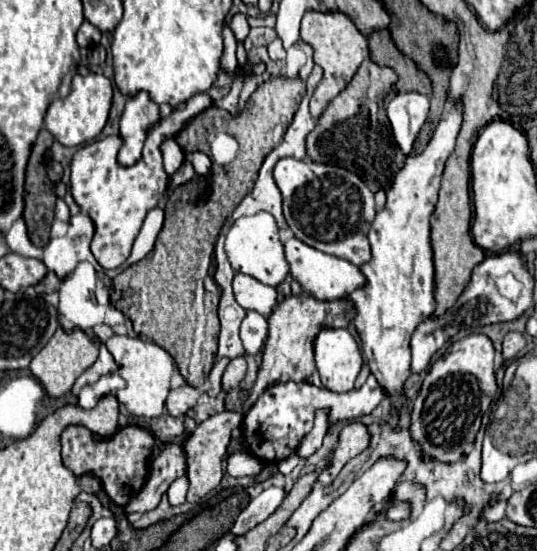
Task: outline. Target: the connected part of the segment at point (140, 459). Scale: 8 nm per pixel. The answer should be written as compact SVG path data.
M67 426L61 434L61 456L67 470L71 470L77 478L81 476L97 476L101 480L103 490L117 506L127 506L145 486L149 476L149 456L153 450L153 434L139 426L119 428L109 438L93 436L85 426Z

